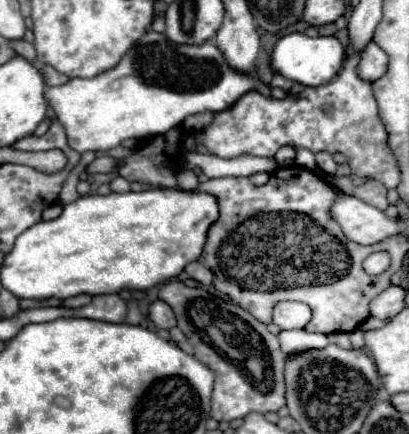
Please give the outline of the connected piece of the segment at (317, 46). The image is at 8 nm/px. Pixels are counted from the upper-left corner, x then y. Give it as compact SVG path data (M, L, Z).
M288 33L280 37L270 53L270 67L274 73L296 81L304 87L318 87L328 83L344 63L344 47L336 37L308 37L304 33Z

